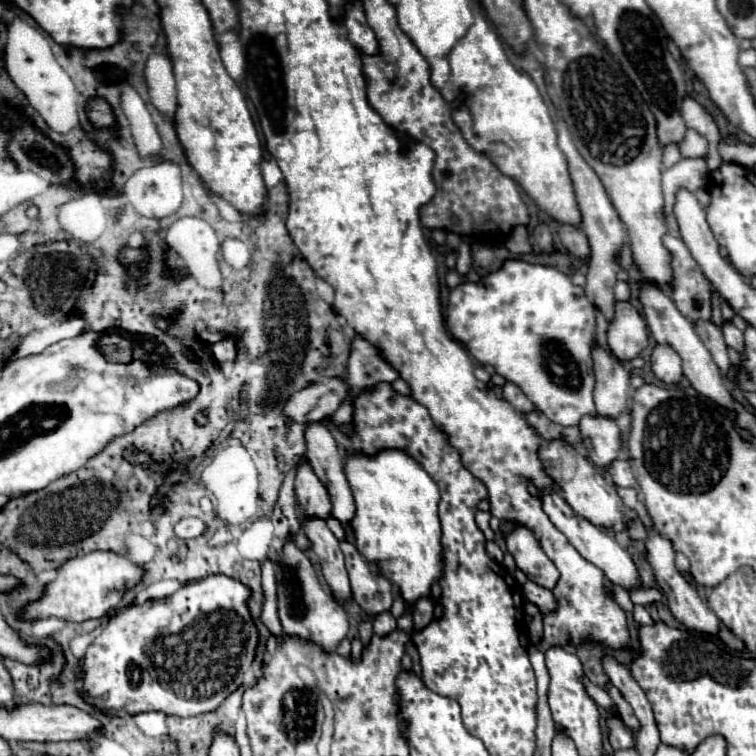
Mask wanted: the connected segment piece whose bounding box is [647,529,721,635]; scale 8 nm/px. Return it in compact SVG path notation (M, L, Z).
M649 529L647 557L649 557L649 563L655 569L655 579L659 583L659 589L667 595L669 609L671 609L673 617L679 623L683 623L687 629L701 631L701 633L709 633L709 635L717 635L719 633L719 625L721 625L719 617L701 601L701 597L697 595L697 591L691 587L691 583L677 571L677 567L675 567L675 551L673 551L671 543L665 537L661 537L657 531L653 531L653 529Z

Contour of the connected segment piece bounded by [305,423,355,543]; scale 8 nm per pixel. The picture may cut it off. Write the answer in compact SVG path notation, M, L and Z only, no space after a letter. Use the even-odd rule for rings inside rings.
M309 423L307 425L305 437L307 437L307 453L305 453L305 457L309 457L309 463L313 465L313 473L317 473L317 477L321 477L321 481L325 481L325 487L329 489L329 497L333 497L331 517L337 517L337 521L341 521L347 541L353 543L355 537L353 537L353 529L351 529L351 519L353 519L353 513L355 513L355 501L353 501L349 483L345 479L343 457L339 453L339 447L337 447L333 435L329 433L329 429L323 427L323 425L317 425L317 423Z

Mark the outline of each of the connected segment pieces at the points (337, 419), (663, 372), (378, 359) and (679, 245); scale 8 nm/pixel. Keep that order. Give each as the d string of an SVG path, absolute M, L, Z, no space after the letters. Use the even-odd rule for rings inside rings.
M351 397L337 409L337 413L331 417L331 423L337 427L343 427L345 423L351 421Z
M657 345L651 353L651 371L657 375L659 381L667 385L679 383L679 379L683 377L681 357L669 345Z
M359 335L353 339L349 357L349 375L347 375L351 385L351 395L357 395L379 381L391 383L397 377L399 377L397 371L387 361L383 361L379 351L371 343L361 339Z
M665 235L663 239L665 247L671 251L673 255L673 283L671 283L671 297L677 305L677 309L691 321L695 319L711 319L711 283L707 281L707 277L701 273L701 267L697 265L695 259L691 259L691 253L687 249L687 245L673 235Z

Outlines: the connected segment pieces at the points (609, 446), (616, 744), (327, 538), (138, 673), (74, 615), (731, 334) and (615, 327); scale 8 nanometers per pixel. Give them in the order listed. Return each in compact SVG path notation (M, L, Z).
M587 415L581 419L579 429L589 459L599 467L599 471L605 471L607 465L621 453L621 437L615 419Z
M609 715L607 725L609 725L609 743L613 745L613 749L631 749L635 745L629 729L621 723L617 715Z
M307 519L303 521L301 529L305 537L313 543L311 551L315 553L315 559L321 565L321 575L329 591L341 605L345 605L351 599L351 585L337 537L333 537L327 523L321 519Z
M209 575L183 585L171 597L149 599L119 611L87 647L83 663L85 699L105 715L117 717L145 711L191 717L215 711L227 695L243 685L243 675L251 669L257 655L259 631L247 607L249 599L251 587L227 575Z
M93 551L73 561L67 561L59 567L59 575L45 589L41 601L31 603L25 609L27 619L47 619L47 617L63 617L65 621L87 621L99 619L109 609L117 607L123 599L125 591L133 589L145 575L145 569L135 561L129 561L125 555L115 551Z
M723 321L721 331L723 331L723 337L725 337L725 343L729 347L737 349L739 353L743 353L743 331L739 331L731 321Z
M617 303L615 309L617 309L617 313L615 313L613 321L609 323L607 341L609 341L611 351L621 361L627 363L627 361L635 359L647 347L649 331L647 331L645 319L631 303Z

